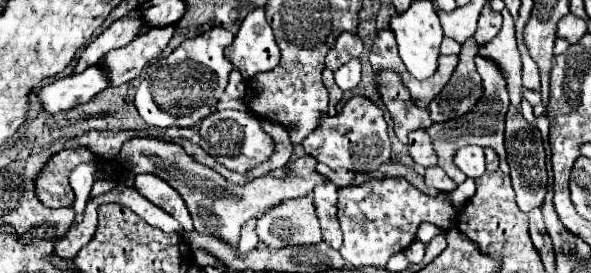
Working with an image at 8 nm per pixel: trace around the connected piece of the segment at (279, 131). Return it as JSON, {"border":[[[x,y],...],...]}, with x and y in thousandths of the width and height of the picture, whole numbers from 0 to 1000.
{"border":[[[447,440],[443,447],[443,476],[450,476],[450,491],[460,498],[460,520],[464,520],[464,564],[460,579],[453,579],[447,601],[437,601],[430,608],[430,623],[420,630],[423,652],[433,652],[433,645],[447,645],[467,615],[477,615],[491,593],[494,579],[494,527],[491,527],[491,505],[484,491],[484,469],[477,469],[474,454],[464,454],[464,447],[453,447]]]}

